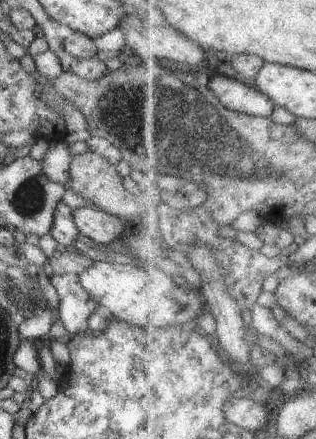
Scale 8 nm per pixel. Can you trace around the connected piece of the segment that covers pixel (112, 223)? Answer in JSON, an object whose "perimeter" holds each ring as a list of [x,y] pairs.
{"perimeter":[[[92,205],[73,210],[72,217],[79,233],[90,237],[98,245],[106,245],[121,237],[128,226],[119,217],[98,208],[93,209]]]}

